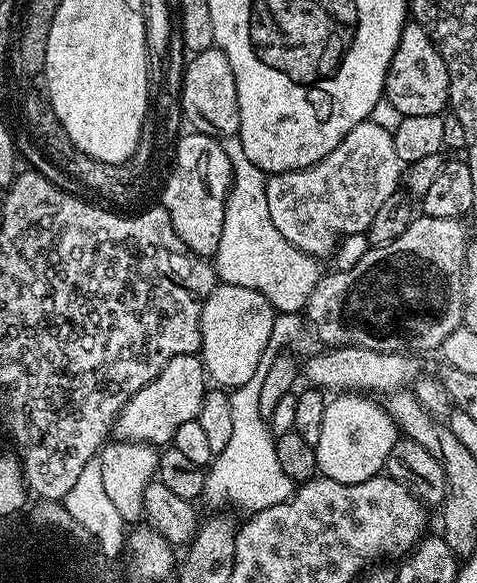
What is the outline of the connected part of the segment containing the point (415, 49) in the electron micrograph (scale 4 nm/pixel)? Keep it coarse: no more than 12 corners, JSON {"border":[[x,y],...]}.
{"border":[[406,22],[384,96],[403,116],[449,107],[449,70],[427,29]]}

